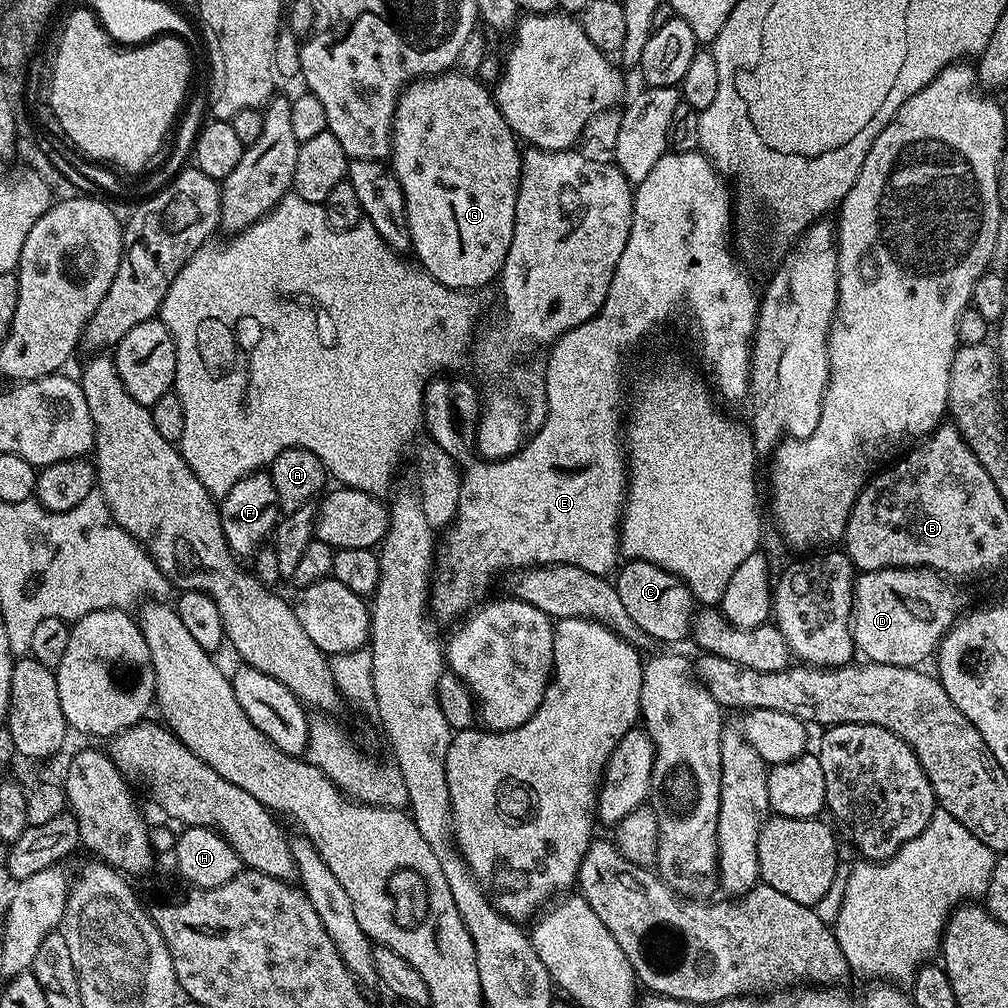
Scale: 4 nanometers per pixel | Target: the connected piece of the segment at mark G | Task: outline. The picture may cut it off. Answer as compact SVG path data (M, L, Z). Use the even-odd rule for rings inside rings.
M449 70L441 72L438 76L414 80L401 92L400 101L396 103L396 114L392 118L390 167L401 184L402 194L405 195L411 249L413 251L416 250L417 256L415 259L418 261L419 267L423 268L425 272L430 273L438 282L442 282L442 286L461 290L476 290L472 288L484 288L491 280L493 283L499 277L500 271L502 271L506 262L506 254L510 250L512 239L514 238L516 199L518 198L518 186L520 185L521 155L522 148L518 143L518 137L500 112L500 107L496 105L495 95L490 91L489 85L481 83L475 75L459 70Z

